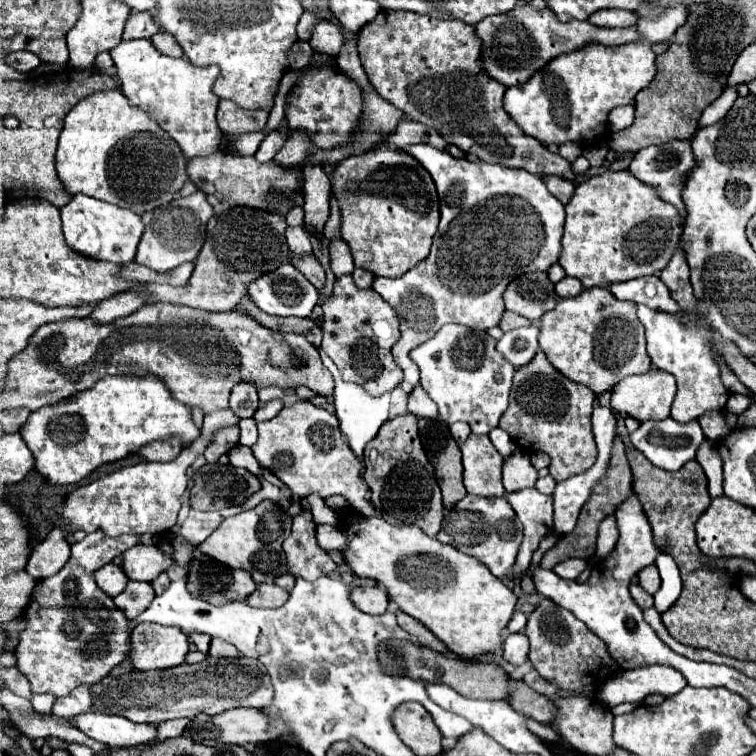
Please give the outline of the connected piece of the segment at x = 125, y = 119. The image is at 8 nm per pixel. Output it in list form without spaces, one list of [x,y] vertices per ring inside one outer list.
[[[107,90],[91,94],[91,98],[81,100],[65,118],[65,126],[59,136],[57,146],[57,174],[69,194],[85,194],[115,206],[127,208],[135,214],[143,214],[159,208],[179,196],[181,186],[187,182],[185,174],[187,158],[183,156],[177,142],[157,126],[143,110],[129,104],[129,100],[119,90]]]

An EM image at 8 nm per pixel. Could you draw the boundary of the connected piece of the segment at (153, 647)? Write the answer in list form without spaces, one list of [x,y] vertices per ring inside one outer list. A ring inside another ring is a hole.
[[[155,622],[137,624],[131,632],[131,660],[135,670],[171,668],[185,662],[189,638],[177,626],[159,626]]]

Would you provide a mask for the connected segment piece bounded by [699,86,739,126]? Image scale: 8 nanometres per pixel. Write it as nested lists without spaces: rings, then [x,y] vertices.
[[[727,86],[725,92],[715,102],[711,102],[711,106],[707,106],[707,110],[703,112],[703,116],[699,120],[699,126],[711,126],[711,124],[719,122],[729,112],[729,108],[737,100],[737,96],[739,96],[737,88],[735,86]]]

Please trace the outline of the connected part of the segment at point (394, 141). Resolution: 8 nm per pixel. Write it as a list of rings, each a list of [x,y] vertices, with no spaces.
[[[405,118],[397,124],[395,132],[387,136],[385,144],[395,146],[395,148],[403,148],[409,144],[431,144],[439,150],[445,150],[445,146],[447,146],[447,142],[443,140],[441,134],[437,134],[437,130],[433,130],[421,122],[409,120],[409,118]]]

